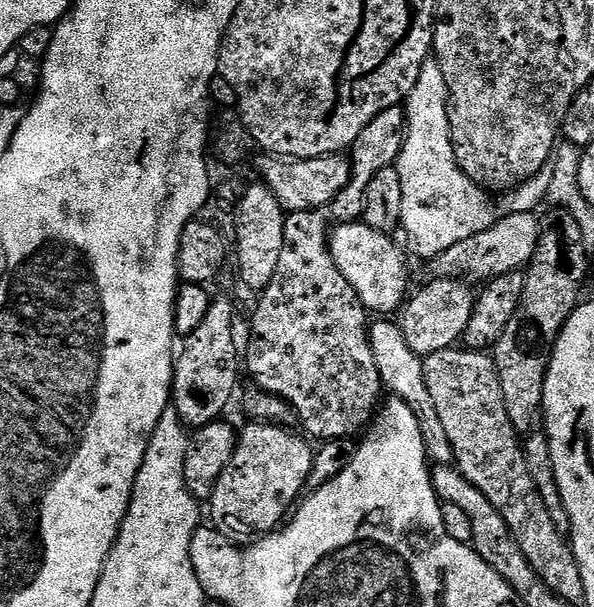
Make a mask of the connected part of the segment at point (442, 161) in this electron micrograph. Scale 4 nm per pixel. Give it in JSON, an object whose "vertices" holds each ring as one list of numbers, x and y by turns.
{"vertices":[[428,59,418,73,419,82,412,87,405,104,405,136,397,162,397,188,401,191,397,221,403,224,412,251,419,257,434,259,454,244,493,227,496,213,491,213,493,202,487,205,483,201,487,189,469,180,455,158,447,118,447,94,438,64]]}

